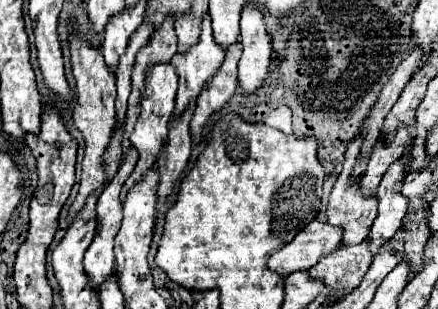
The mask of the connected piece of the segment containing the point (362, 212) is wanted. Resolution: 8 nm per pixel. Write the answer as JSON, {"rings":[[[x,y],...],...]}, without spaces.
{"rings":[[[361,135],[355,137],[349,147],[347,147],[347,153],[345,153],[345,163],[343,163],[343,171],[331,191],[331,197],[329,197],[329,203],[327,203],[327,223],[329,225],[339,225],[343,227],[343,245],[357,245],[361,241],[365,241],[365,237],[369,235],[369,229],[371,229],[371,223],[377,215],[377,197],[363,197],[361,191],[359,191],[359,179],[355,183],[349,185],[351,181],[351,171],[353,171],[353,165],[355,165],[355,159],[357,159],[357,153],[359,153],[359,147],[361,147]]]}

